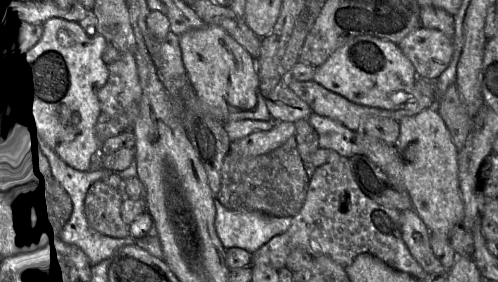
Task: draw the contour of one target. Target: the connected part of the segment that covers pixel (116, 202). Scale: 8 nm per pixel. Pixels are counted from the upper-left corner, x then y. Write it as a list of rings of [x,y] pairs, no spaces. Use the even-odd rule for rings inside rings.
[[[102,180],[95,181],[88,189],[84,209],[91,228],[111,238],[132,237],[129,225],[122,219],[125,196]]]

